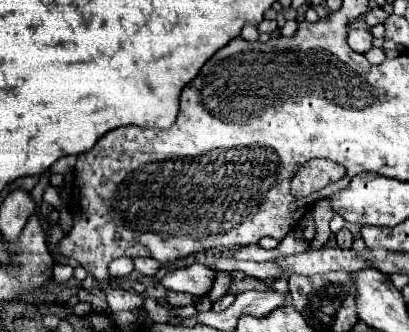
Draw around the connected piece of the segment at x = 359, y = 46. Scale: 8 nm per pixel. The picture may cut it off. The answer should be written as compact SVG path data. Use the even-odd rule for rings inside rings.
M349 29L349 33L347 33L347 43L357 53L369 51L371 49L371 39L373 39L373 35L369 35L363 29Z

